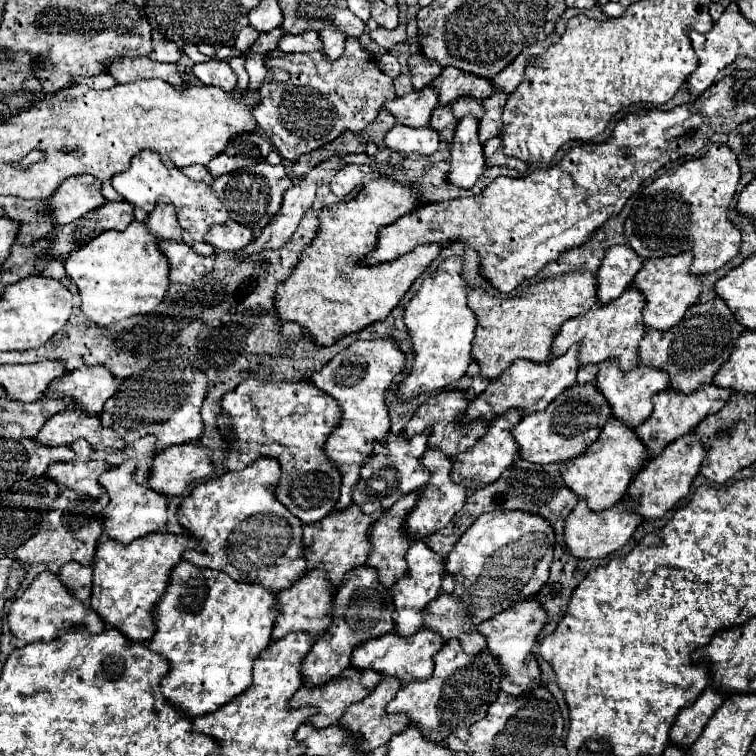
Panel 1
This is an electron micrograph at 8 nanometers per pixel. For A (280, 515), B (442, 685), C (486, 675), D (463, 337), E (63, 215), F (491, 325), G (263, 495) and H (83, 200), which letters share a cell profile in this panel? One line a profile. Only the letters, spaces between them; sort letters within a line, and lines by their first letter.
A G
B C
D
E H
F

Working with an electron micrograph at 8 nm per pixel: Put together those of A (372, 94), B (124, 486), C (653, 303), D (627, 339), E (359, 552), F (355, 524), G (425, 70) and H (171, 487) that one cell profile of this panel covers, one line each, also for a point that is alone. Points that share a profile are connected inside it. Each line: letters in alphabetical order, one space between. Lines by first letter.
A
B
C
D
E F
G
H

